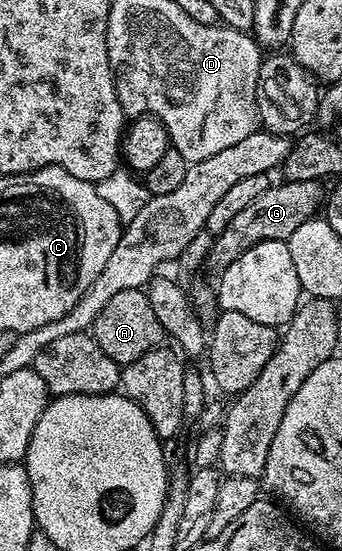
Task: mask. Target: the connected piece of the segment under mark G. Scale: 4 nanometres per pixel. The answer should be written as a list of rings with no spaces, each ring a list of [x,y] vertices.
[[[289,180],[279,183],[273,183],[255,202],[250,202],[250,206],[243,208],[226,225],[226,230],[213,235],[210,254],[206,261],[207,271],[210,270],[213,274],[224,272],[226,266],[234,262],[234,258],[246,254],[250,246],[258,246],[258,242],[263,240],[288,241],[290,234],[294,234],[294,230],[298,230],[302,222],[313,219],[321,211],[326,200],[326,188],[321,181]]]

